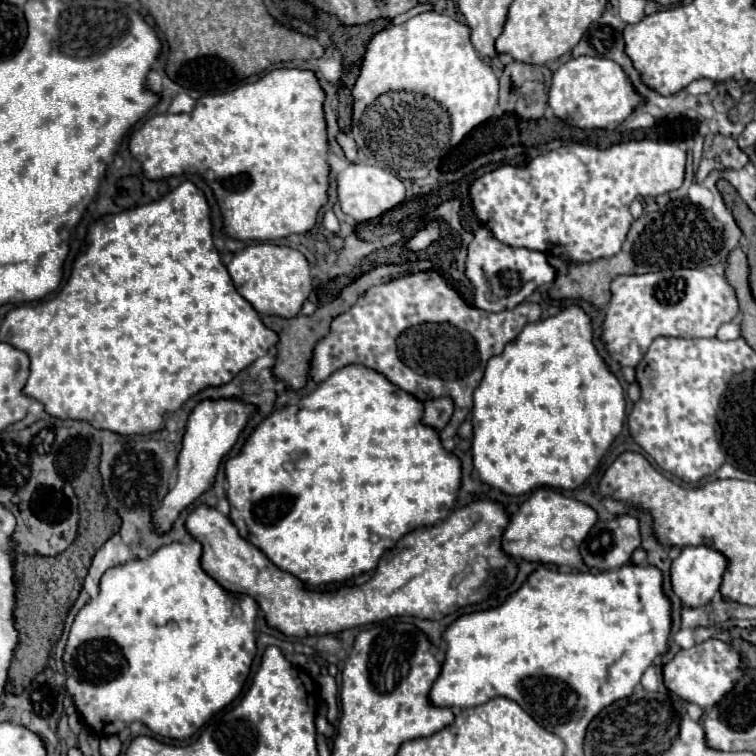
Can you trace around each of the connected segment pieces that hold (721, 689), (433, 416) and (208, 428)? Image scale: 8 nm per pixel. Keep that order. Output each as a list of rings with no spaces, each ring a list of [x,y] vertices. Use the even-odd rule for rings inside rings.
[[[705,640],[693,648],[679,650],[673,660],[663,666],[663,684],[685,702],[693,702],[703,710],[709,710],[735,686],[735,680],[741,674],[739,654],[729,644],[721,640]]]
[[[437,398],[423,402],[423,418],[421,422],[425,426],[431,426],[433,430],[443,430],[453,414],[453,402],[451,398]]]
[[[205,400],[197,404],[197,408],[189,416],[187,432],[183,436],[183,448],[177,458],[177,472],[179,472],[177,484],[173,490],[169,490],[163,504],[155,510],[155,526],[159,532],[167,532],[173,526],[179,512],[189,504],[193,504],[205,490],[211,488],[223,456],[237,442],[239,432],[247,424],[253,410],[255,408],[251,404],[243,404],[239,400]]]

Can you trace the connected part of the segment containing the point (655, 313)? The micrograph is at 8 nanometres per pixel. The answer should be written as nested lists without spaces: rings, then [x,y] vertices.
[[[681,268],[681,276],[673,272],[617,276],[611,282],[611,300],[601,324],[601,340],[615,362],[637,366],[655,338],[713,338],[719,326],[731,322],[737,314],[739,304],[735,292],[719,274],[711,276],[699,268]]]

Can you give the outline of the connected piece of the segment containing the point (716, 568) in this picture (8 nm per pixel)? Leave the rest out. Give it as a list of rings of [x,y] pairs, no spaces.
[[[689,546],[683,548],[679,558],[671,564],[671,586],[673,592],[679,596],[683,608],[699,608],[711,602],[711,598],[719,592],[719,584],[723,572],[727,568],[727,558],[713,548],[707,546]]]

